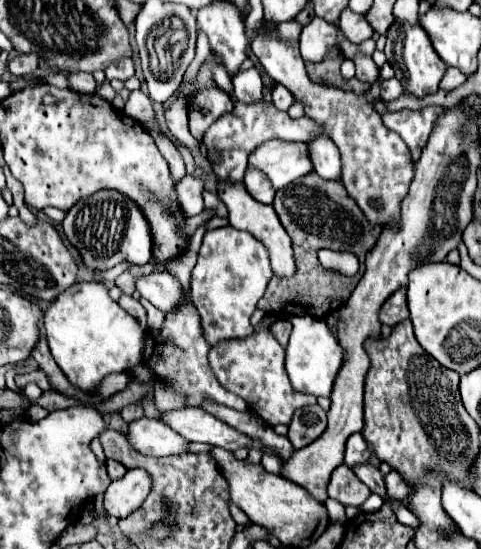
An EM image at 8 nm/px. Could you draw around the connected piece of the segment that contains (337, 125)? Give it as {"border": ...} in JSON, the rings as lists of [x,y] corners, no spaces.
{"border":[[[292,19],[286,23],[272,23],[272,27],[276,27],[276,35],[280,35],[280,39],[264,39],[262,35],[252,39],[252,51],[260,59],[264,71],[288,87],[292,95],[306,105],[308,117],[324,125],[342,155],[342,183],[346,191],[356,199],[364,215],[368,215],[368,219],[378,225],[386,225],[398,219],[400,201],[408,193],[408,185],[414,177],[414,163],[410,161],[406,143],[394,131],[384,127],[380,115],[372,107],[380,95],[380,79],[372,83],[370,91],[364,95],[354,95],[350,91],[312,83],[306,75],[304,61],[300,59],[298,51],[302,25]]]}

